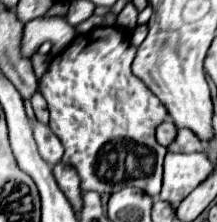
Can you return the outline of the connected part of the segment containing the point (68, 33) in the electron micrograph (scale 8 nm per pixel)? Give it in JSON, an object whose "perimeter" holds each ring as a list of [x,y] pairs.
{"perimeter":[[[40,16],[24,24],[24,36],[20,44],[20,52],[26,58],[32,58],[36,50],[44,42],[52,42],[50,56],[56,56],[60,50],[64,50],[70,40],[76,36],[76,30],[66,22],[62,16]]]}

